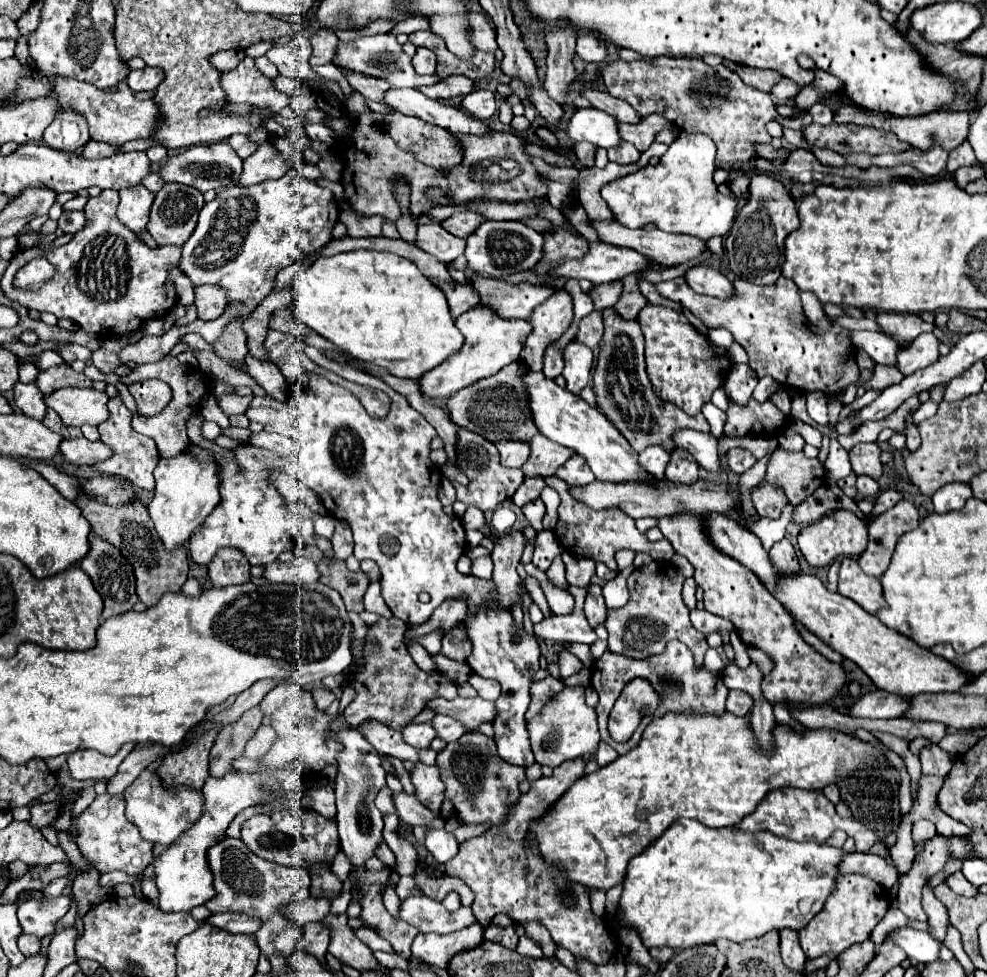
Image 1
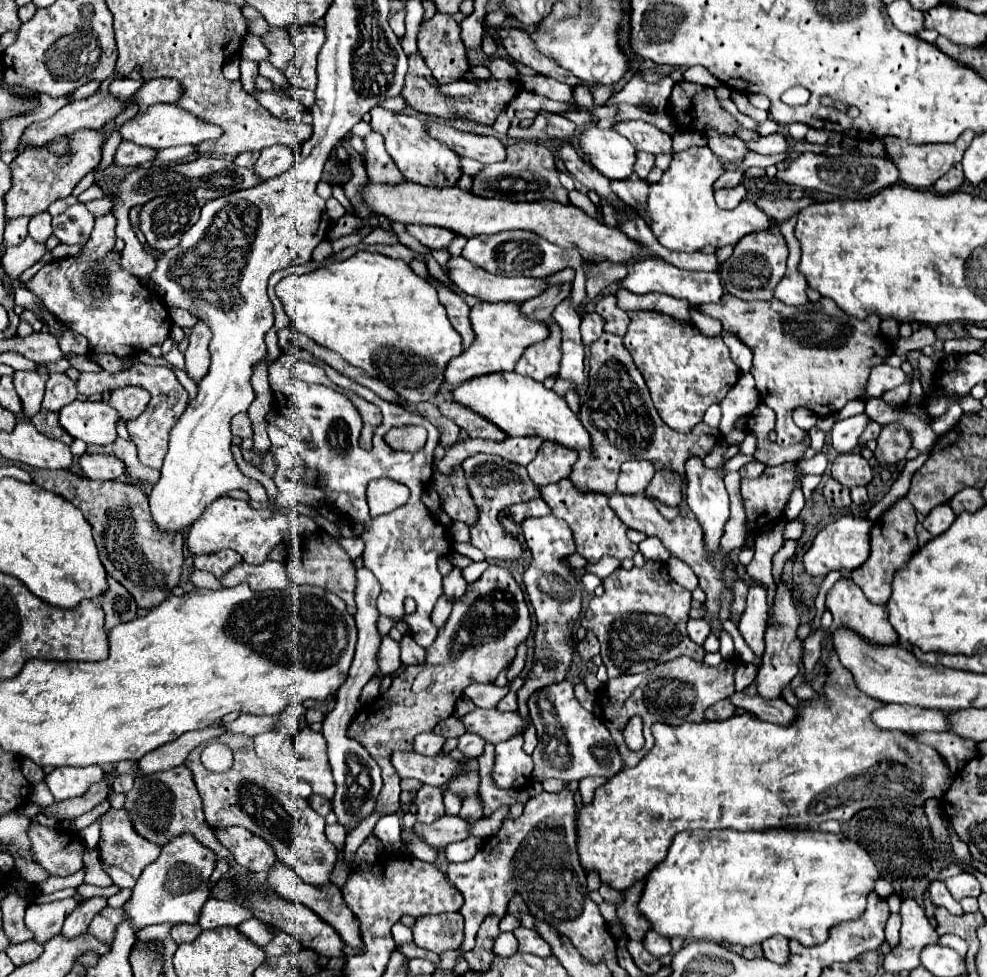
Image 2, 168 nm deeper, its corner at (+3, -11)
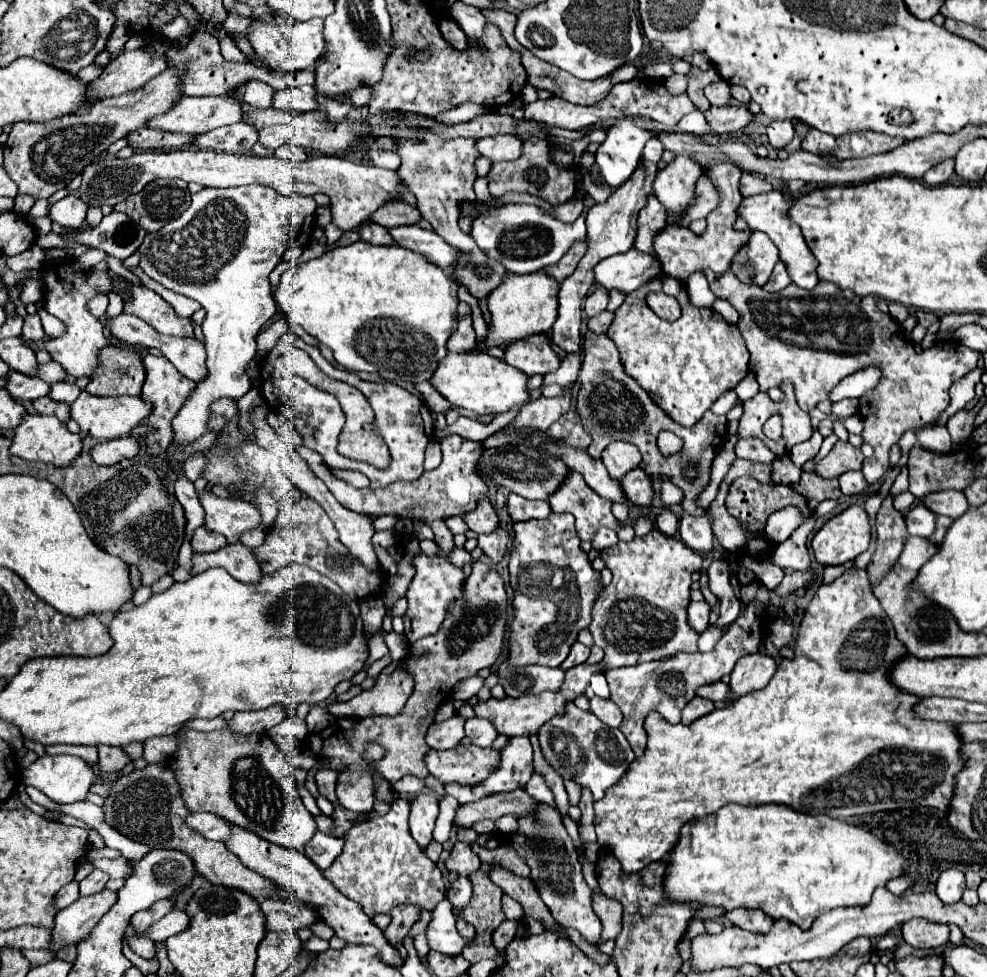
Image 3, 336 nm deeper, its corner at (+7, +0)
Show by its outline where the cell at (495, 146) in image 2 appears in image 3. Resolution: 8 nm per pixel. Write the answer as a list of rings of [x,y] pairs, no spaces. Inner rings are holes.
[[[494,135],[476,141],[476,147],[482,157],[490,161],[514,161],[520,157],[522,139],[516,135]]]

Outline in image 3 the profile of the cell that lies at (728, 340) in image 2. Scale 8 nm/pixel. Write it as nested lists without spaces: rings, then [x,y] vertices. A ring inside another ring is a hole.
[[[716,299],[714,301],[714,305],[712,305],[728,323],[736,323],[734,319],[736,319],[736,309],[728,303],[728,301],[724,301],[724,299]]]

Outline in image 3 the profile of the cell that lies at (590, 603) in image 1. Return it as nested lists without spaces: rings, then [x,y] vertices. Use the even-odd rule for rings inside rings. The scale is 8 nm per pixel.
[[[574,643],[572,645],[572,649],[570,649],[570,655],[566,657],[566,661],[560,665],[560,669],[570,669],[570,667],[576,667],[576,665],[580,665],[580,663],[586,663],[586,659],[588,659],[588,655],[590,655],[590,649],[586,647],[586,645],[582,645],[582,643]]]

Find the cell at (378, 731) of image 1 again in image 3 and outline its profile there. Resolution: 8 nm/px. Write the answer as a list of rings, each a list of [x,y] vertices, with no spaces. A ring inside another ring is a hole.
[[[458,745],[448,751],[430,751],[426,755],[426,765],[430,775],[444,783],[476,785],[500,765],[500,751]]]

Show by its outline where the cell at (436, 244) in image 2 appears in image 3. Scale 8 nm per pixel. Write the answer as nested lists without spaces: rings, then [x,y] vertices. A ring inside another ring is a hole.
[[[392,199],[392,201],[384,203],[376,213],[372,213],[370,219],[374,223],[380,223],[382,227],[390,229],[390,227],[398,227],[398,225],[418,223],[422,219],[422,215],[414,205],[408,205],[400,199]]]

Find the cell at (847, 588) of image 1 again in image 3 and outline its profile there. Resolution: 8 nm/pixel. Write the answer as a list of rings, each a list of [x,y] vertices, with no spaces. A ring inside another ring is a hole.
[[[852,567],[846,573],[842,573],[838,579],[834,579],[832,583],[820,585],[814,599],[804,609],[804,617],[802,617],[800,629],[796,633],[794,657],[792,659],[782,659],[782,663],[778,663],[778,669],[776,669],[774,677],[770,679],[770,683],[764,689],[750,691],[748,695],[736,699],[730,707],[714,709],[712,713],[704,715],[702,719],[696,719],[690,725],[682,725],[682,723],[670,725],[670,723],[664,723],[664,719],[660,719],[658,713],[648,715],[646,725],[644,725],[646,731],[648,731],[646,753],[632,763],[632,767],[628,769],[628,773],[624,775],[624,779],[620,783],[612,785],[606,791],[604,799],[594,803],[594,811],[596,811],[596,821],[594,823],[596,823],[598,843],[612,847],[612,853],[622,863],[622,869],[626,873],[636,873],[642,867],[646,867],[648,863],[664,859],[666,853],[672,851],[672,847],[676,845],[676,839],[680,839],[680,827],[684,823],[688,823],[694,817],[704,817],[708,813],[714,813],[714,811],[718,811],[720,807],[724,807],[728,803],[740,803],[740,805],[784,803],[784,805],[790,805],[792,809],[802,811],[802,813],[810,813],[810,815],[822,813],[822,815],[828,815],[828,817],[834,817],[834,819],[852,817],[852,815],[866,815],[866,813],[878,813],[878,811],[896,811],[896,809],[910,807],[910,803],[914,803],[914,807],[934,807],[934,809],[946,811],[950,807],[950,801],[952,801],[952,795],[954,795],[954,789],[956,789],[956,775],[958,775],[960,767],[964,767],[968,757],[960,755],[962,743],[960,743],[960,735],[956,735],[956,725],[954,723],[926,721],[926,719],[916,717],[914,715],[914,705],[920,701],[920,697],[902,691],[900,687],[896,687],[890,681],[890,671],[892,669],[888,669],[888,667],[892,667],[898,659],[902,659],[906,655],[908,655],[908,649],[894,637],[894,627],[892,627],[888,615],[880,607],[878,599],[872,595],[866,569]]]

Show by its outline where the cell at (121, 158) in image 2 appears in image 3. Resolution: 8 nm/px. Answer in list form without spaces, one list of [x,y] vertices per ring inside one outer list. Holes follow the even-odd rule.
[[[142,127],[134,133],[128,135],[130,147],[134,149],[182,149],[186,145],[192,145],[196,137],[194,135],[180,135],[180,133],[166,133],[160,129],[150,129],[150,127]]]

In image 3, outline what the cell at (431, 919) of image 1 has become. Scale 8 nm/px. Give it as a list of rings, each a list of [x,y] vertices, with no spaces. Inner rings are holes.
[[[442,899],[432,911],[432,921],[426,929],[426,935],[428,935],[430,949],[450,957],[460,955],[468,943],[456,929],[452,903],[448,903],[448,899]]]

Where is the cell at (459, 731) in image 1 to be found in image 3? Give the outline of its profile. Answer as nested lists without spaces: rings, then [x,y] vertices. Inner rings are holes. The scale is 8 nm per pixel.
[[[472,717],[466,721],[466,737],[470,737],[470,741],[478,747],[492,747],[494,739],[498,737],[498,731],[488,719]]]

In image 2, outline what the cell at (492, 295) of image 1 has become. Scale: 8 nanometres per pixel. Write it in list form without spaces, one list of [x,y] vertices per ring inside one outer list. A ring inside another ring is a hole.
[[[572,284],[552,286],[546,292],[542,292],[540,296],[536,296],[532,300],[526,300],[524,304],[520,304],[520,314],[524,314],[526,318],[532,318],[532,320],[540,320],[540,322],[550,320],[556,304],[560,304],[564,298],[568,298],[570,286]]]

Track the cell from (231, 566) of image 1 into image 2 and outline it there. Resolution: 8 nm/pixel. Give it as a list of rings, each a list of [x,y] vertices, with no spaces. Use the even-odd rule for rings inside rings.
[[[220,550],[216,554],[204,554],[204,556],[194,558],[194,566],[198,570],[210,572],[216,578],[222,578],[230,568],[234,568],[240,562],[242,562],[242,558],[234,550]]]

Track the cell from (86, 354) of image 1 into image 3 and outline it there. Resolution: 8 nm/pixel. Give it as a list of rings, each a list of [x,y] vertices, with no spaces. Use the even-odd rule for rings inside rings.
[[[38,313],[24,317],[22,335],[24,335],[24,339],[30,339],[30,341],[38,341],[38,339],[44,337],[44,329],[42,329],[42,323],[40,323]]]

